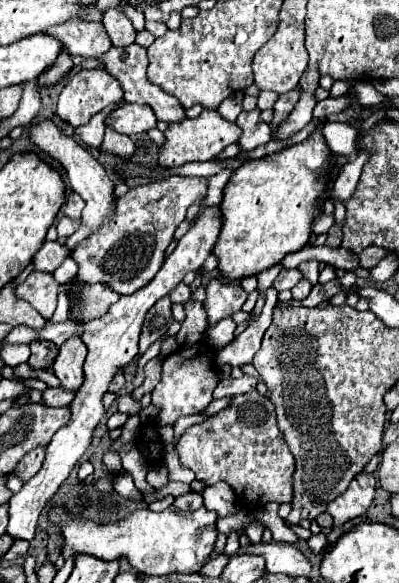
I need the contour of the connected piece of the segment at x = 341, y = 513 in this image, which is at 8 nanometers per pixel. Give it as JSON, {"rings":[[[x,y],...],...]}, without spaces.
{"rings":[[[361,471],[359,475],[355,475],[355,479],[347,487],[347,491],[341,493],[339,497],[335,497],[325,507],[325,511],[333,517],[333,527],[339,527],[339,525],[347,523],[349,519],[363,515],[373,501],[373,493],[375,493],[373,473]]]}

